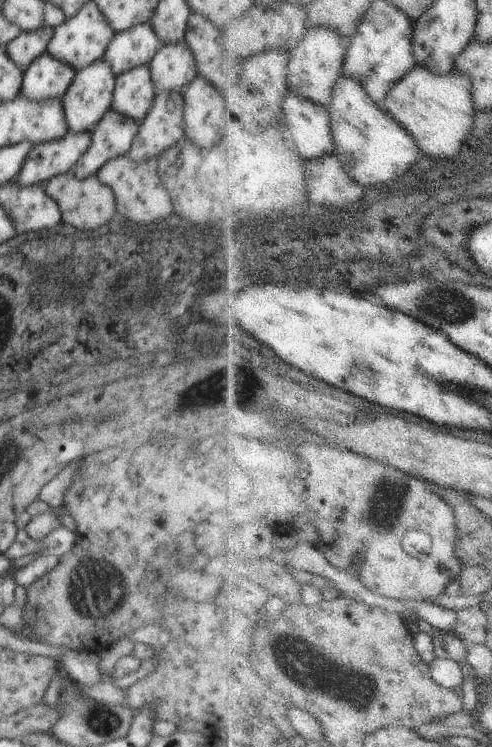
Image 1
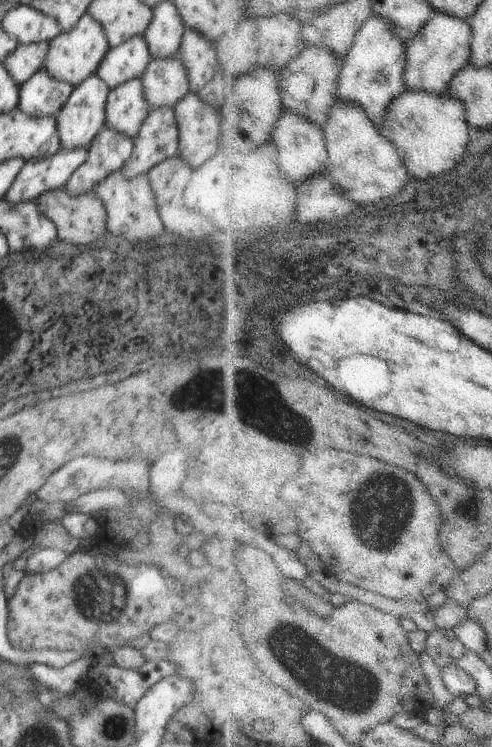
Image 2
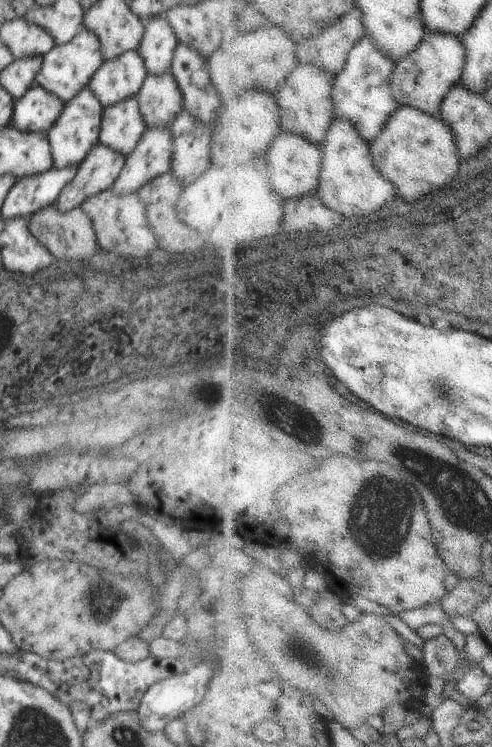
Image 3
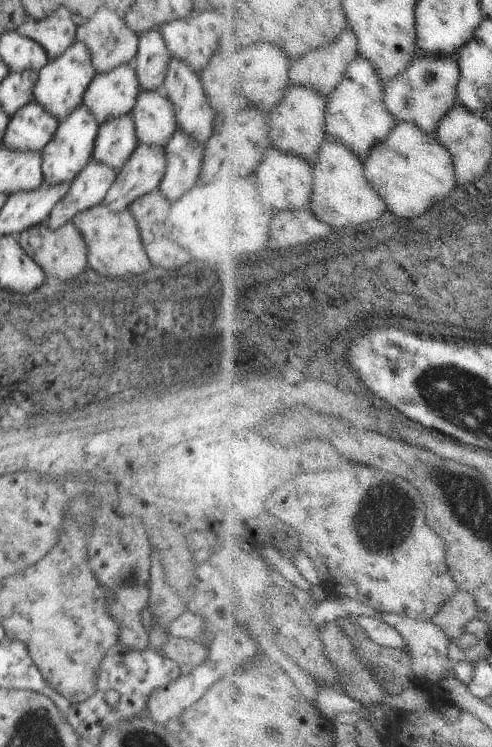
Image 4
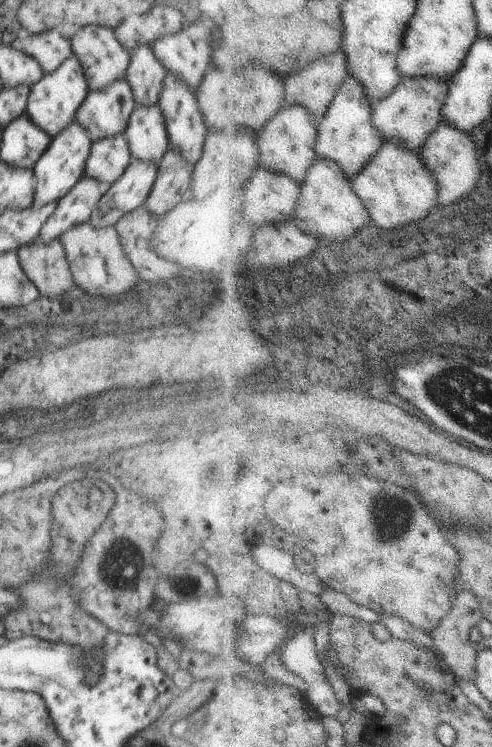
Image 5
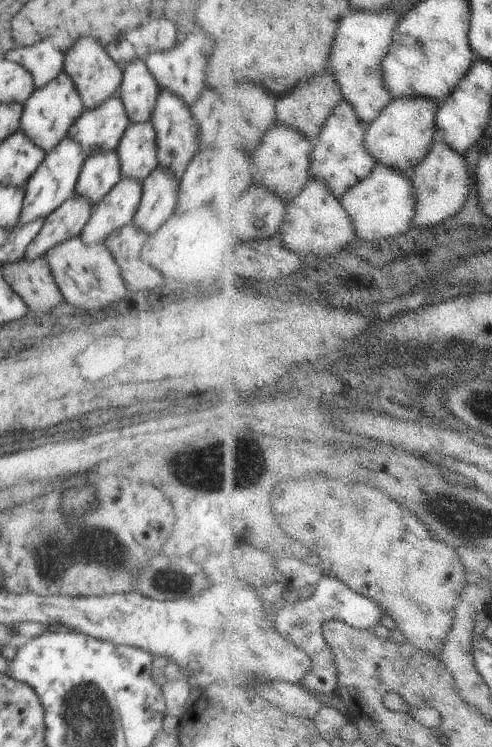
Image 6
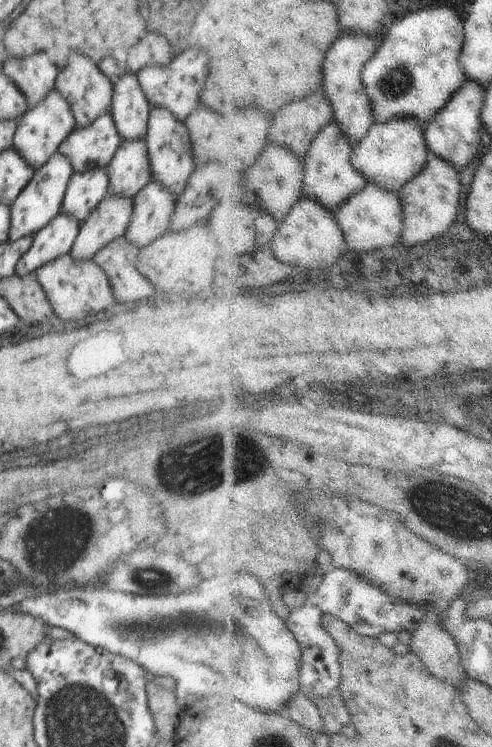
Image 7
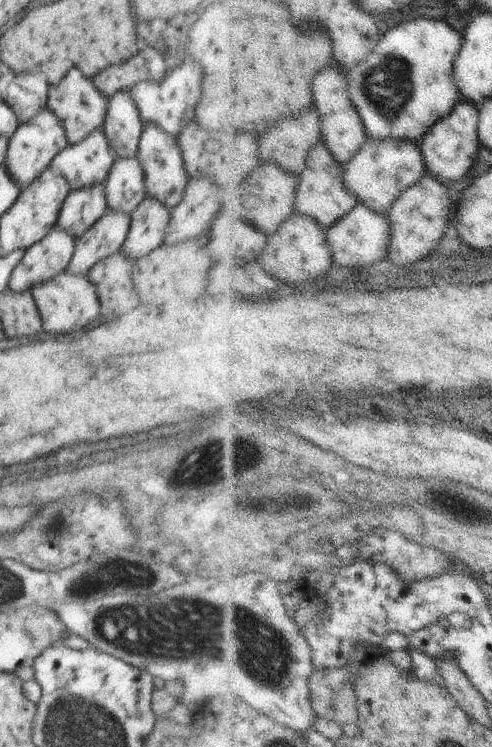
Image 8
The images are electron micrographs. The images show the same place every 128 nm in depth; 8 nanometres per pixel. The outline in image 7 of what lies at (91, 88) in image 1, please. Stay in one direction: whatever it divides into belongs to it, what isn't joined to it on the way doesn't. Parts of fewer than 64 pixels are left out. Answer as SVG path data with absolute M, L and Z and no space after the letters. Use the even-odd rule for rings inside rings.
M56 152L50 156L48 162L41 165L36 171L28 185L22 190L22 193L10 205L10 228L8 239L10 242L16 242L24 236L36 235L52 218L55 218L62 210L64 196L68 184L74 174L74 168L66 154Z

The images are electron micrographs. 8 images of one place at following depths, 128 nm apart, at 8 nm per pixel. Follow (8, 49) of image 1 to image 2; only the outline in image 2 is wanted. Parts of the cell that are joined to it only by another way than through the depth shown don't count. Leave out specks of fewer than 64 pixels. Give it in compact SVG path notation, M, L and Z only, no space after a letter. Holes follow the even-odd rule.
M32 42L32 44L20 44L14 52L10 52L3 60L8 74L18 84L24 84L32 74L43 69L44 60L48 51L49 42Z

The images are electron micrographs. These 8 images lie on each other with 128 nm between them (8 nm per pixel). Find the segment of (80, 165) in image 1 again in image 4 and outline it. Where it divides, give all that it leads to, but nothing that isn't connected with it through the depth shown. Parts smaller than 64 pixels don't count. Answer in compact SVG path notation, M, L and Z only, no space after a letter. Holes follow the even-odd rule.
M91 158L70 182L66 196L52 209L46 220L48 228L60 230L66 223L72 222L76 215L100 205L116 177L116 171Z

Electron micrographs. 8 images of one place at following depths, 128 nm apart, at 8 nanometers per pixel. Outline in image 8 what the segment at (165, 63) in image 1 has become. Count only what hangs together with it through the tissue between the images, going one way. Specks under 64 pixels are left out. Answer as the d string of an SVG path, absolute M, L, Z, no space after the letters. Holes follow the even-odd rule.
M137 156L115 160L102 184L108 210L131 215L146 197L144 179Z

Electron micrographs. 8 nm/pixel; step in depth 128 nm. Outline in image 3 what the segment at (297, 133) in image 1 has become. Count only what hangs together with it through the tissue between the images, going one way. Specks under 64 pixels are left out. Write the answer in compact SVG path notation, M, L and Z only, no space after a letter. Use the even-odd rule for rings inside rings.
M281 131L268 154L267 165L263 168L272 188L285 200L294 204L319 190L323 160L323 150L311 140L296 133Z

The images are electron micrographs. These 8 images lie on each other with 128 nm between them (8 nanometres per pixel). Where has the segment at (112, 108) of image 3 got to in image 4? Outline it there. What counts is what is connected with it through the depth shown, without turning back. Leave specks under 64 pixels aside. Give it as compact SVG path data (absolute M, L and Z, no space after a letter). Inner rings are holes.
M122 115L99 126L91 158L118 173L138 145L131 115Z

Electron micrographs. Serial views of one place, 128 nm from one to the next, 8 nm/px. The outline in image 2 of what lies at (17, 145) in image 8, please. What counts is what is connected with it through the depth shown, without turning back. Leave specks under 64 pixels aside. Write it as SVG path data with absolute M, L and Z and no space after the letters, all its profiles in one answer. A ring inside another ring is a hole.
M85 13L70 32L61 32L56 38L49 41L43 69L52 78L64 80L64 82L76 87L80 82L84 82L90 74L96 73L109 50L110 44L104 33L104 28L98 20L94 20L90 14Z

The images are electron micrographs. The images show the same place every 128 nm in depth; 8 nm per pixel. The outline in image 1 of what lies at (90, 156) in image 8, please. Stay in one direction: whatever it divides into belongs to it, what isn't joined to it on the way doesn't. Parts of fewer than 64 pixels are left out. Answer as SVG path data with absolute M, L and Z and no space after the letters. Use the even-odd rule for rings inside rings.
M150 22L134 25L127 31L114 35L102 60L110 65L111 71L117 77L133 68L148 65L160 44Z

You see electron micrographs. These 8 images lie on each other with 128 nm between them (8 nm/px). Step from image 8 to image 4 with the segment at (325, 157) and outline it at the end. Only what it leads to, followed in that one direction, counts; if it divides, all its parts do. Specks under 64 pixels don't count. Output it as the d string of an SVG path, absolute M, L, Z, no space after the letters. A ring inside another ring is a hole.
M360 55L352 63L343 83L328 100L328 140L347 145L352 152L357 153L364 164L375 147L383 143L398 124L397 117L385 105L387 86L384 86L381 80L379 70L372 64L372 61Z

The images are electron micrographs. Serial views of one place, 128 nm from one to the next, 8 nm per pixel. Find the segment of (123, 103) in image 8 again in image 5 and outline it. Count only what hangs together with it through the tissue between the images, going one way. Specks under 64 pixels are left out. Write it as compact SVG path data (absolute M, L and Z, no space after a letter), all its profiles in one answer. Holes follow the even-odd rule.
M140 45L132 50L130 64L124 78L132 89L137 106L156 105L167 70L160 64L150 45Z

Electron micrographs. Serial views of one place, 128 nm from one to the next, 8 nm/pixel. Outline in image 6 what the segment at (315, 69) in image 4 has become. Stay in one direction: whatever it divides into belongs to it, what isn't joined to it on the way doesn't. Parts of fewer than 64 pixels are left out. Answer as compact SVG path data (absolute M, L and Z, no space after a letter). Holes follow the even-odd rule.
M333 70L326 71L323 75L315 77L312 82L303 87L294 89L287 96L282 96L277 104L277 125L292 127L316 142L323 131L324 125L331 119L334 111L345 100L343 88L335 77Z

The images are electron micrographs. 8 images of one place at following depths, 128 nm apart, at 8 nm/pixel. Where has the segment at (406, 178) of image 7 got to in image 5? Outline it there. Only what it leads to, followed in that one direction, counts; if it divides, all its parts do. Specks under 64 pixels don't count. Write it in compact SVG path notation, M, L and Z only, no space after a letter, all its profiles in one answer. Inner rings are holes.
M406 77L392 96L376 106L374 123L386 141L405 145L413 153L420 153L445 120L443 110L447 106L450 89L450 83L438 79Z

